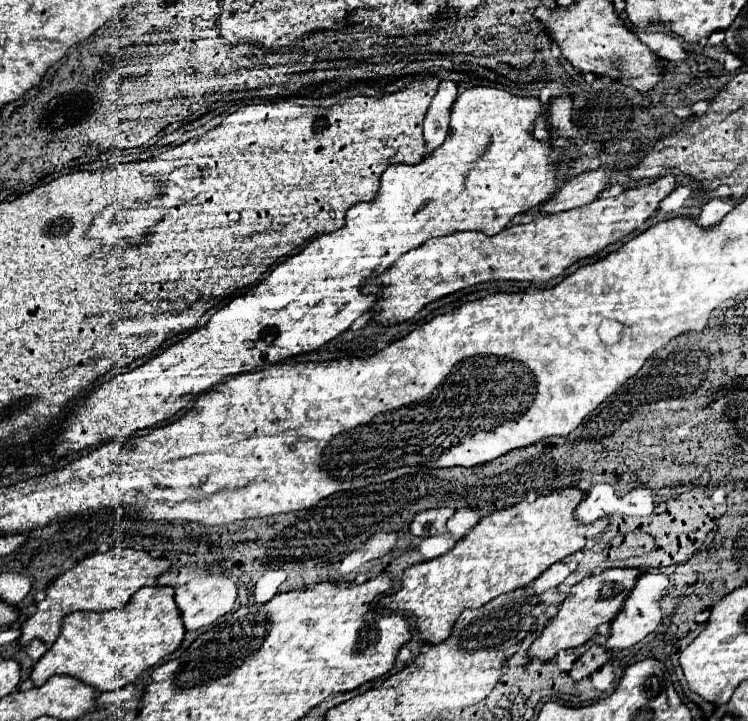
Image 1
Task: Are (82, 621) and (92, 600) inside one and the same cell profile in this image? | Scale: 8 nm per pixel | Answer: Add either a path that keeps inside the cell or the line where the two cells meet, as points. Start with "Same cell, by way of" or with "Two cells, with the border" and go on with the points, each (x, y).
Two cells, with the border (49, 647), (58, 639), (62, 620), (68, 614), (75, 611), (105, 612), (120, 609), (130, 601), (130, 598), (140, 588), (147, 586)

